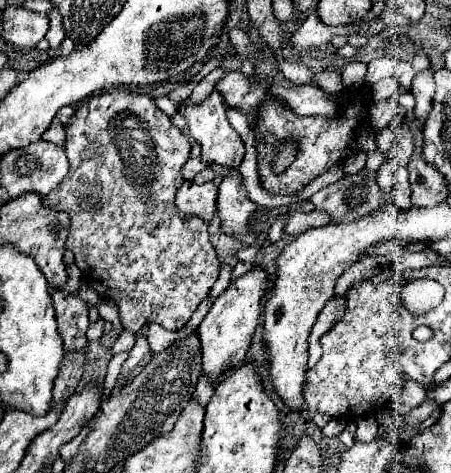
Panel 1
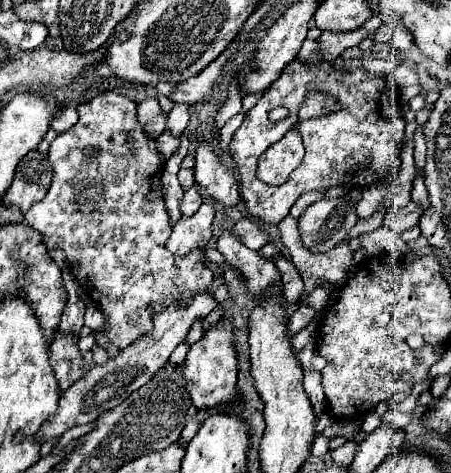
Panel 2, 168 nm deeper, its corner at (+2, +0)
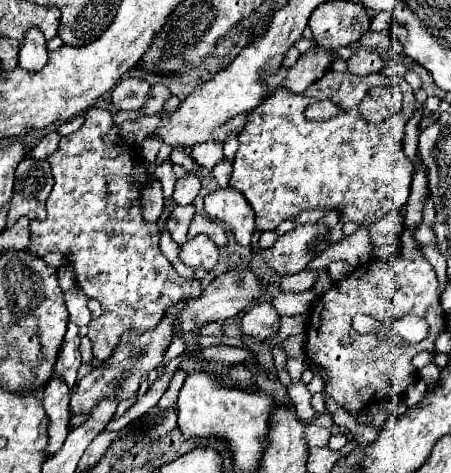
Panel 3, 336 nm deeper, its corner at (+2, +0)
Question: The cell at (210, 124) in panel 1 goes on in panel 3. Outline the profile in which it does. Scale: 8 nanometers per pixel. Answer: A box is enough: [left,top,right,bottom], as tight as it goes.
[205,188,255,246]

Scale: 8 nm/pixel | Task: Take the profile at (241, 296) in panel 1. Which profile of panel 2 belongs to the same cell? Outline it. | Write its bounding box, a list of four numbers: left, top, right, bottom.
[183,322,239,410]

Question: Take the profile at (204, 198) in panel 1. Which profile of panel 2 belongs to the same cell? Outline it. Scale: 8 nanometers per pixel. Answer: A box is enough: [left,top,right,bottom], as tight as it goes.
[167,202,215,256]

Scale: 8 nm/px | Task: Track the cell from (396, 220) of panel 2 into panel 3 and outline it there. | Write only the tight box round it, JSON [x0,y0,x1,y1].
[369,214,403,246]

